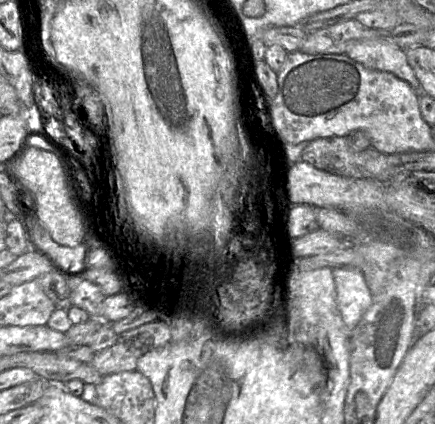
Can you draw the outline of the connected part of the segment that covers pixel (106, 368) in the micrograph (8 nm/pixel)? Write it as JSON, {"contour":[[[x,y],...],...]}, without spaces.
{"contour":[[[117,341],[113,346],[95,353],[89,364],[106,376],[135,370],[140,356],[141,352],[138,349]]]}

